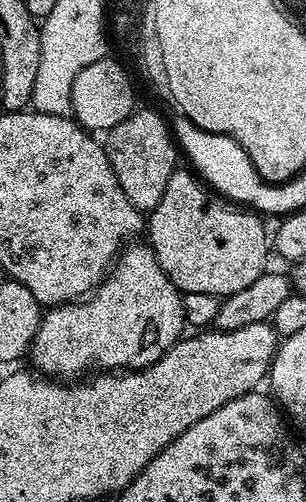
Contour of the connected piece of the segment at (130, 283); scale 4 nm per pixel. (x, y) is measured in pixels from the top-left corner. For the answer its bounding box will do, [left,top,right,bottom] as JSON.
[30,243,186,379]

